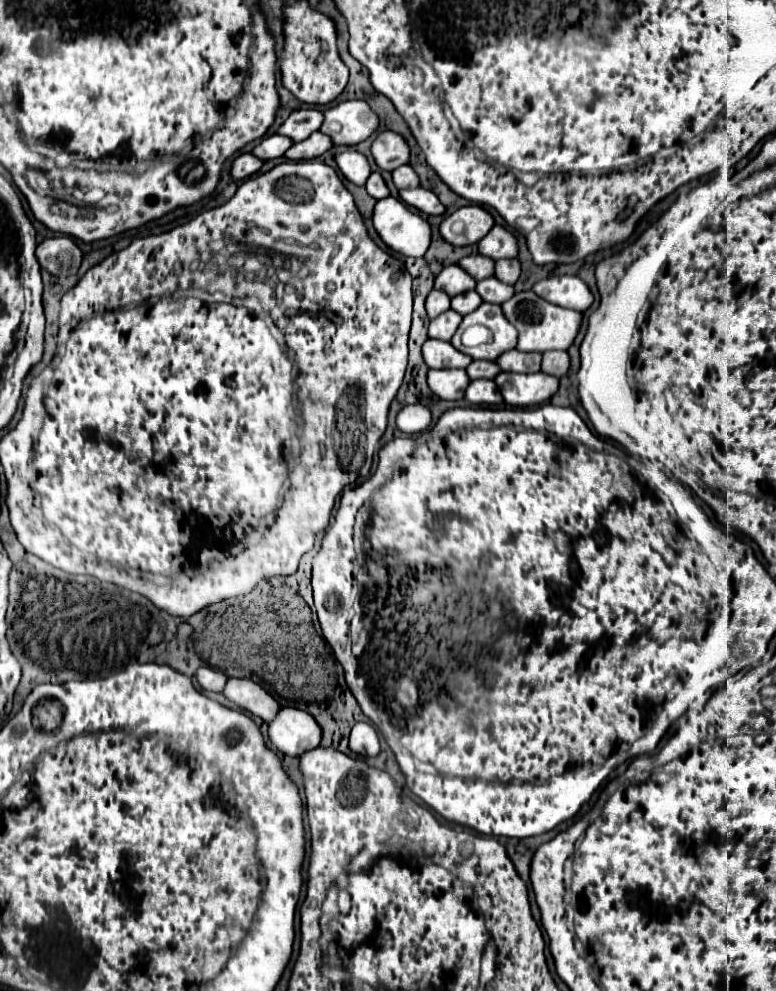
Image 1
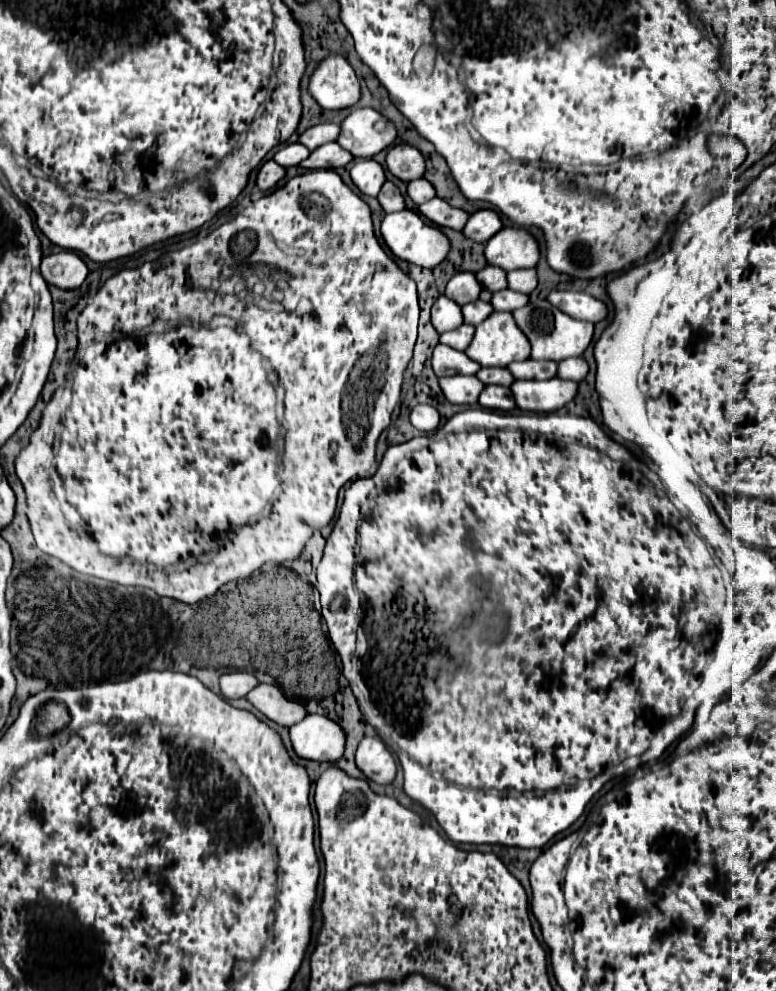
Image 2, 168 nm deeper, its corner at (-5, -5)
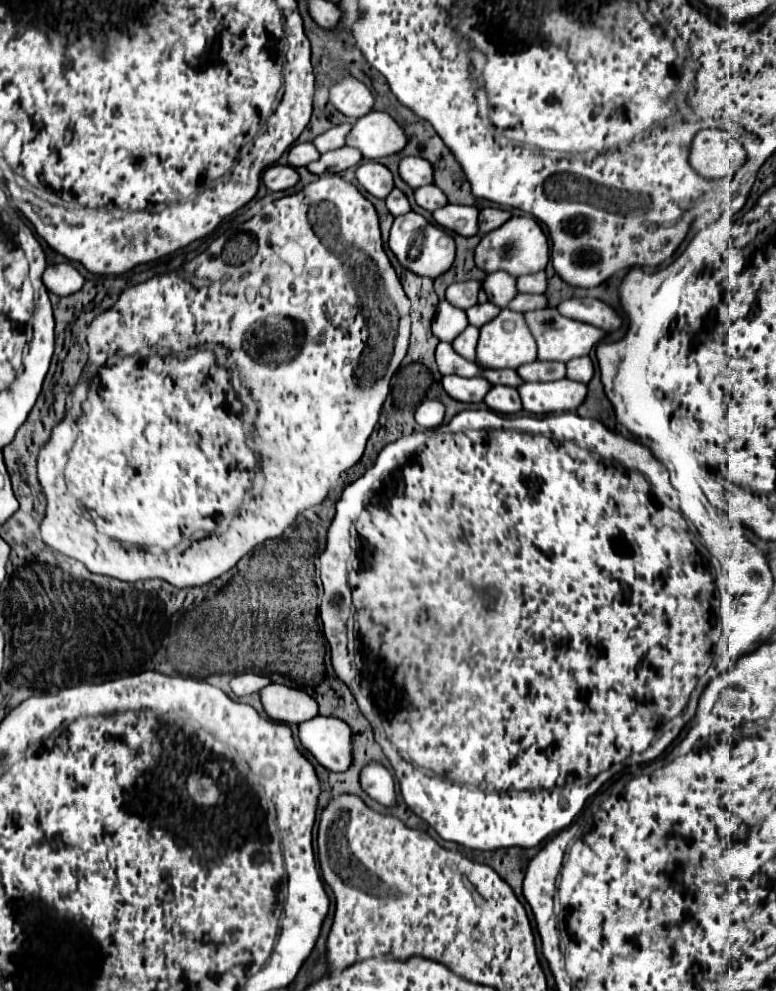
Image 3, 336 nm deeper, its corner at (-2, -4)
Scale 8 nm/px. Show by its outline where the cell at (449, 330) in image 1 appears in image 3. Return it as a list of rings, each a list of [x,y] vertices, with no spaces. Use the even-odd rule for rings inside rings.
[[[467,326],[467,328],[463,330],[463,334],[459,334],[459,336],[453,340],[453,350],[455,350],[457,354],[461,354],[463,358],[475,362],[475,364],[479,366],[479,370],[483,370],[483,366],[477,362],[477,356],[475,356],[477,340],[479,340],[479,328]]]

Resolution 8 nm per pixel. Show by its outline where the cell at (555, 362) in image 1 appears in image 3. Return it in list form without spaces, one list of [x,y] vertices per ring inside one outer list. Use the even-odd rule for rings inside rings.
[[[581,356],[581,358],[567,362],[567,378],[569,380],[577,380],[577,382],[587,384],[593,378],[593,372],[595,370],[593,370],[593,362],[589,356]]]

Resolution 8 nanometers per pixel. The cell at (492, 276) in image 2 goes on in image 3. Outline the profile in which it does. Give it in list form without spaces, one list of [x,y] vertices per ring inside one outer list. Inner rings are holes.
[[[505,272],[489,274],[483,282],[483,290],[487,292],[489,302],[497,304],[499,308],[507,308],[507,302],[511,302],[511,298],[515,298],[515,294],[517,294],[515,278],[511,278]]]

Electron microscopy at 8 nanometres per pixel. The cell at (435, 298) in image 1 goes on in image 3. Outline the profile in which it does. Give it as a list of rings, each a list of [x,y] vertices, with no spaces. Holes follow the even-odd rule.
[[[439,302],[437,316],[433,320],[433,334],[443,342],[453,342],[469,326],[463,310],[451,306],[449,302]]]

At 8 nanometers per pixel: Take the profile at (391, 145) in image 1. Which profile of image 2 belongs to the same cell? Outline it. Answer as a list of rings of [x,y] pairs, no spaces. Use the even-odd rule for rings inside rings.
[[[394,145],[388,149],[386,167],[394,177],[408,183],[424,175],[424,157],[412,145]]]

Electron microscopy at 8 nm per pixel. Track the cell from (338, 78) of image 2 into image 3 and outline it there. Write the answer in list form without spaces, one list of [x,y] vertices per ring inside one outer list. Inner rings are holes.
[[[345,78],[331,88],[333,106],[349,118],[361,118],[373,110],[375,98],[367,86],[355,78]]]

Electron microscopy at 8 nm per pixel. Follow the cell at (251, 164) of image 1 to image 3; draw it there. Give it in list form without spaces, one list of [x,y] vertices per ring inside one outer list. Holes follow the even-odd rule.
[[[271,166],[265,170],[263,174],[263,182],[269,190],[279,192],[279,190],[289,190],[293,186],[297,186],[299,182],[299,174],[295,168],[291,166]]]

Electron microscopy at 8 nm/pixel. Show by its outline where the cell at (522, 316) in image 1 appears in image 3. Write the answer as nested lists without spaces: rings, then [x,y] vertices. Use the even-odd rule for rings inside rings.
[[[543,308],[543,310],[533,310],[525,314],[527,326],[537,342],[539,348],[539,360],[559,360],[559,362],[569,362],[571,358],[587,356],[591,348],[595,348],[603,338],[605,332],[601,328],[595,328],[585,322],[577,322],[571,318],[565,318],[557,312],[557,308]]]

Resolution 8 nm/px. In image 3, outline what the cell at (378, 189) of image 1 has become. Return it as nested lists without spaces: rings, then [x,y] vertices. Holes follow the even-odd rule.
[[[395,188],[395,190],[385,198],[385,202],[387,202],[387,208],[389,208],[389,212],[391,212],[393,216],[403,216],[403,214],[411,212],[411,204],[409,204],[407,196],[405,196],[399,188]]]

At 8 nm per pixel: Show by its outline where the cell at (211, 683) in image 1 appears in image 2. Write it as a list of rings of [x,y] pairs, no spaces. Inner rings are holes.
[[[246,671],[226,673],[220,677],[220,691],[226,699],[240,699],[256,685],[258,685],[256,677],[252,673],[246,673]]]

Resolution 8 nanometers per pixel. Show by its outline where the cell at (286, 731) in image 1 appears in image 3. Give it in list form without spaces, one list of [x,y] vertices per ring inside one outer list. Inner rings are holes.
[[[315,716],[299,724],[301,744],[331,772],[351,766],[351,728],[339,718]]]

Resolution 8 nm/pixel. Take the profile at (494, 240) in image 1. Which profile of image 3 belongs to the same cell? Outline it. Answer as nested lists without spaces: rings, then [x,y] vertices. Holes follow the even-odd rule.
[[[513,216],[503,226],[487,232],[475,250],[475,264],[487,274],[503,270],[513,278],[519,278],[525,274],[535,274],[539,270],[545,270],[547,262],[549,262],[547,236],[543,234],[537,220],[531,216]]]

